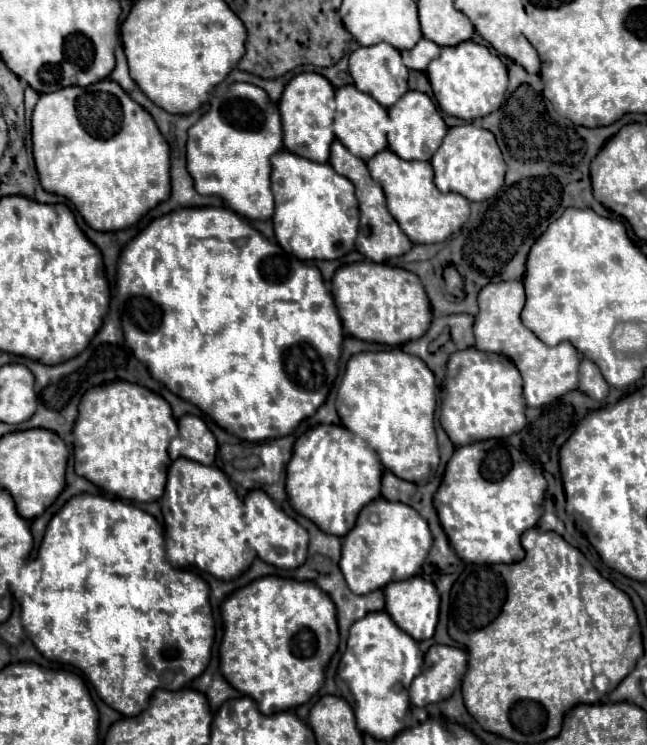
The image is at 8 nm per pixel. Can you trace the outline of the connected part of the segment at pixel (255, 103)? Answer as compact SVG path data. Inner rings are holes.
M237 82L223 96L211 100L211 108L205 116L191 126L187 140L187 170L195 178L195 188L205 196L219 196L231 210L245 220L267 220L273 216L273 194L271 194L271 156L283 150L281 116L277 104L273 104L265 90Z

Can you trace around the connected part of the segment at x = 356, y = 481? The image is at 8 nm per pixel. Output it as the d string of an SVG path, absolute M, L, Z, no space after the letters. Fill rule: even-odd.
M321 424L297 438L287 464L289 502L301 516L315 522L325 534L345 536L355 526L359 510L381 494L383 466L367 442L343 426Z

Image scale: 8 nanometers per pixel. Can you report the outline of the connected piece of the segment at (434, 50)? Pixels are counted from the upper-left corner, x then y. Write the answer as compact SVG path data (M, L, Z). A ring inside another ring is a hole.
M421 38L415 48L403 50L401 56L403 56L403 64L405 64L407 68L425 72L427 66L429 66L429 62L435 60L435 58L439 56L439 52L441 52L441 48L439 48L435 42L427 40L427 38Z

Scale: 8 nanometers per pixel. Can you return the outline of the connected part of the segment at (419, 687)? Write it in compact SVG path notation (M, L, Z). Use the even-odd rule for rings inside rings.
M431 646L425 654L421 674L411 684L413 706L427 706L447 700L467 670L467 654L453 646Z

